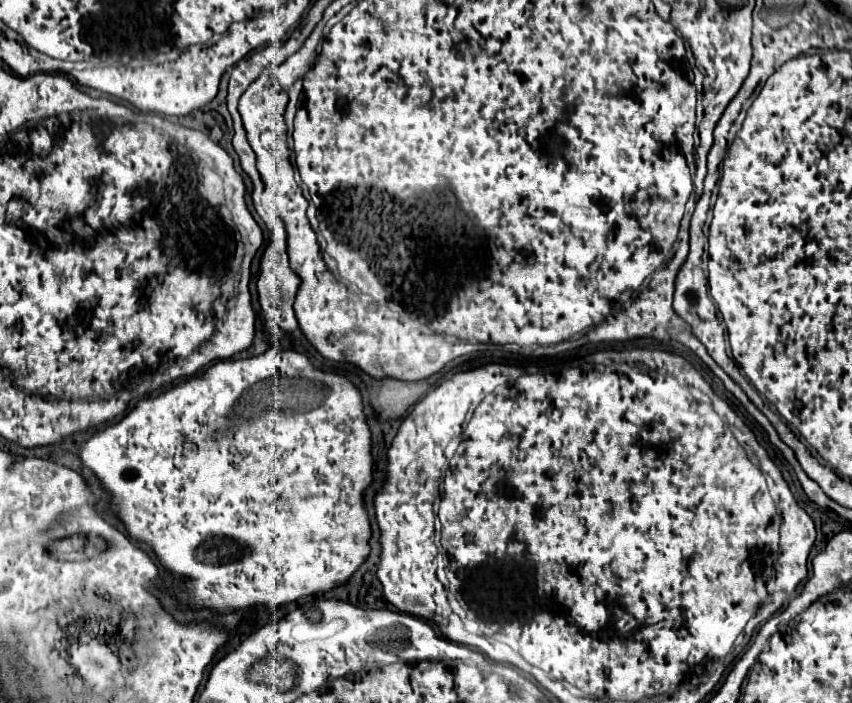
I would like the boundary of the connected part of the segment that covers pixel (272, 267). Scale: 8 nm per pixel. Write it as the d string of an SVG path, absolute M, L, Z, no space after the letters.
M272 213L272 215L268 215L268 219L266 219L266 225L268 225L268 229L272 231L272 239L270 239L270 245L266 247L266 251L264 251L264 255L262 255L262 261L260 261L258 301L260 301L260 305L262 305L264 315L270 317L270 319L274 319L286 333L290 333L290 331L298 329L292 303L294 303L294 297L296 297L300 279L298 279L298 275L296 275L296 273L290 269L290 265L288 265L288 255L286 255L286 229L284 229L282 217L278 217L276 213Z

